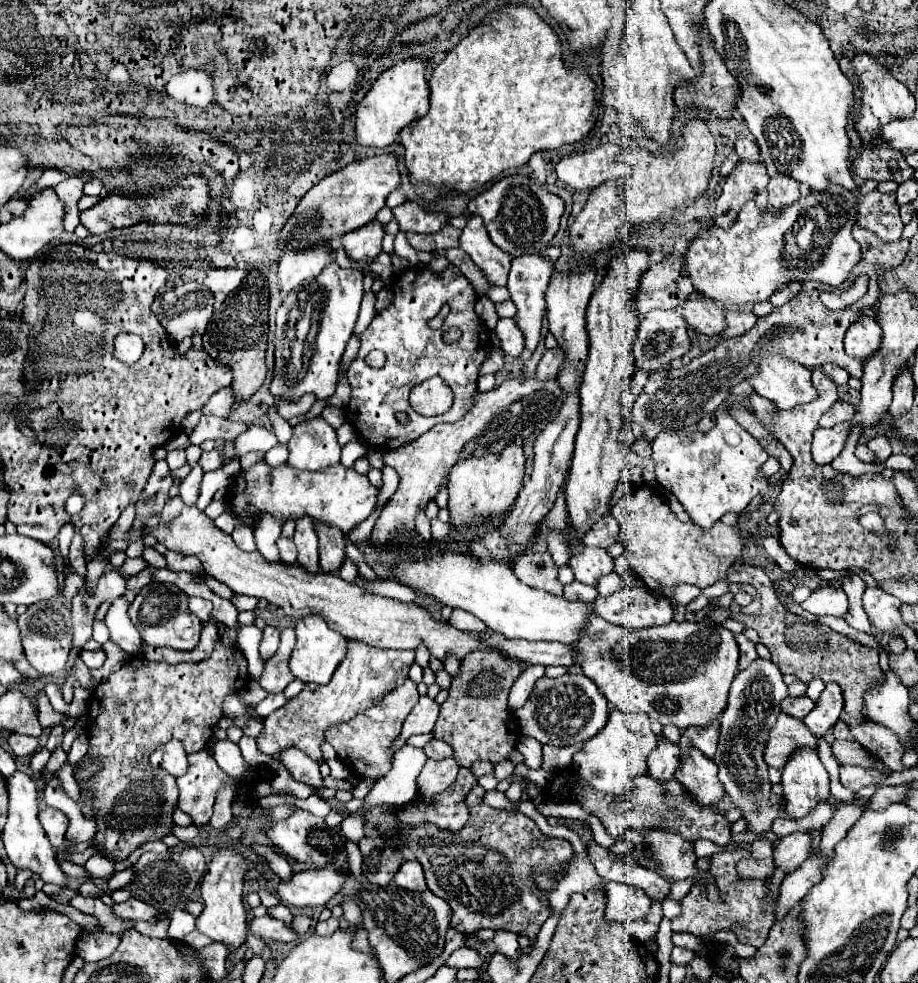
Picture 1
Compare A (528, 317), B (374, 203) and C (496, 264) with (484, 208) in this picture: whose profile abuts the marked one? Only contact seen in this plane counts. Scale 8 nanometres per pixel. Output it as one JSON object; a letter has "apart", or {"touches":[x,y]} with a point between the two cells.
{"A":{"touches":[526,254]},"B":"apart","C":{"touches":[489,235]}}

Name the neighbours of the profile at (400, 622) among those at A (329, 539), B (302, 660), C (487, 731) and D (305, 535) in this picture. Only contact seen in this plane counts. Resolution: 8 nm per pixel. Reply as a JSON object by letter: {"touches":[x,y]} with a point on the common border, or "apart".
{"A":{"touches":[327,572]},"B":{"touches":[326,622]},"C":{"touches":[475,650]},"D":{"touches":[307,570]}}

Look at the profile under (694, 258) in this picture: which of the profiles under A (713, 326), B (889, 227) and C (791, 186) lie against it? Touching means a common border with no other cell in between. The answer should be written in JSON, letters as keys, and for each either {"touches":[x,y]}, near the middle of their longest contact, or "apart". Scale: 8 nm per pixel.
{"A":{"touches":[709,298]},"B":{"touches":[856,209]},"C":{"touches":[782,207]}}

